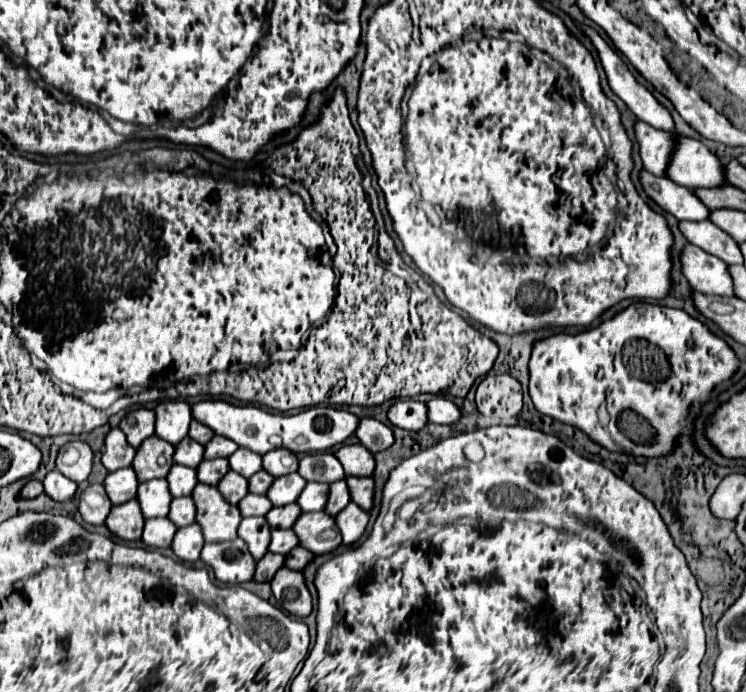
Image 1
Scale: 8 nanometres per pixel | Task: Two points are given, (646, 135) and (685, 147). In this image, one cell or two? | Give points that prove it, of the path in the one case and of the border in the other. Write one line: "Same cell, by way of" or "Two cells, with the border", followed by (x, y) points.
Two cells, with the border (666, 176), (667, 167), (671, 161), (671, 155), (675, 147), (675, 133)

